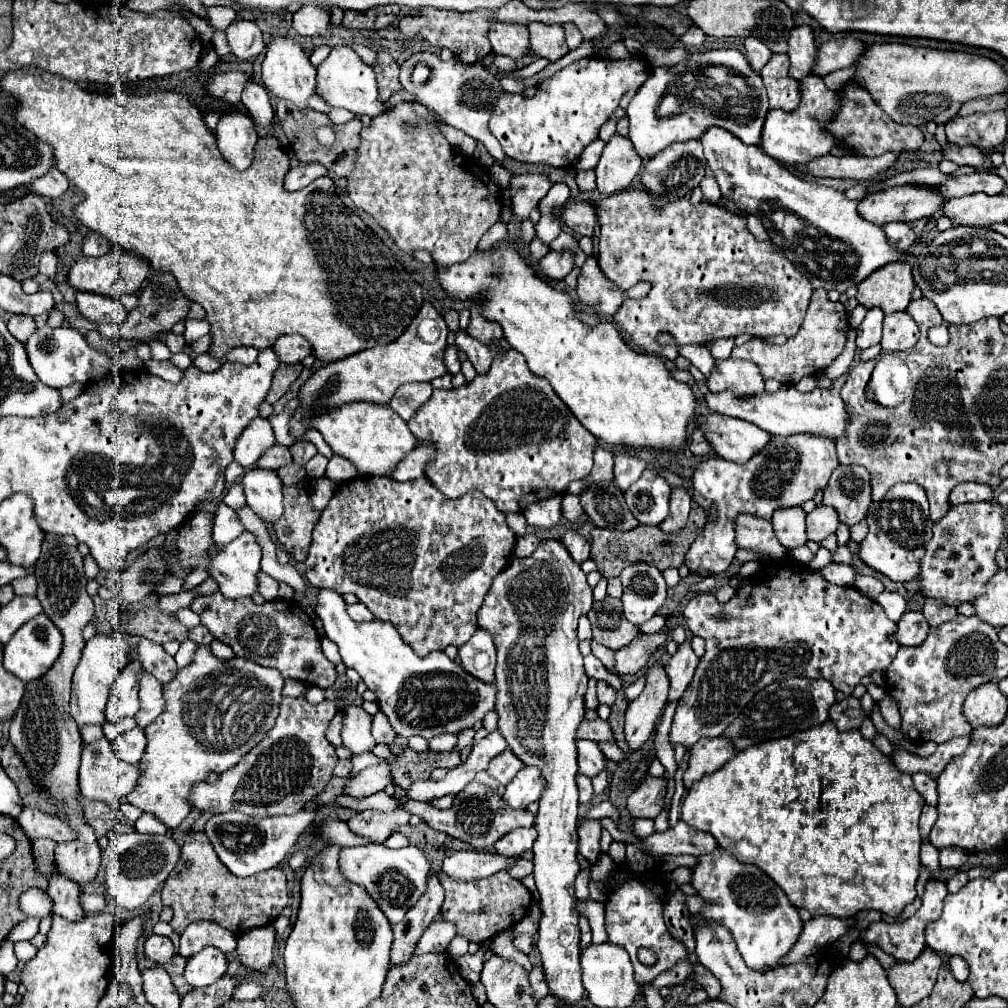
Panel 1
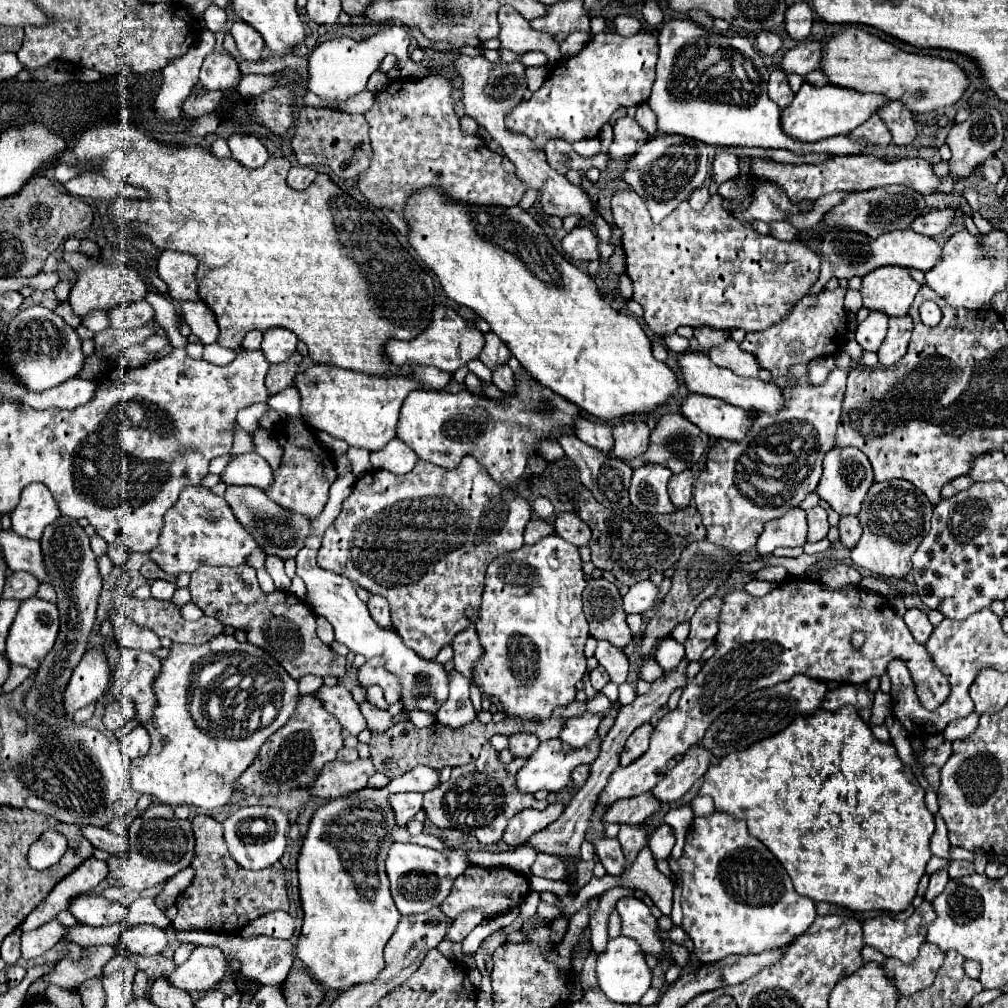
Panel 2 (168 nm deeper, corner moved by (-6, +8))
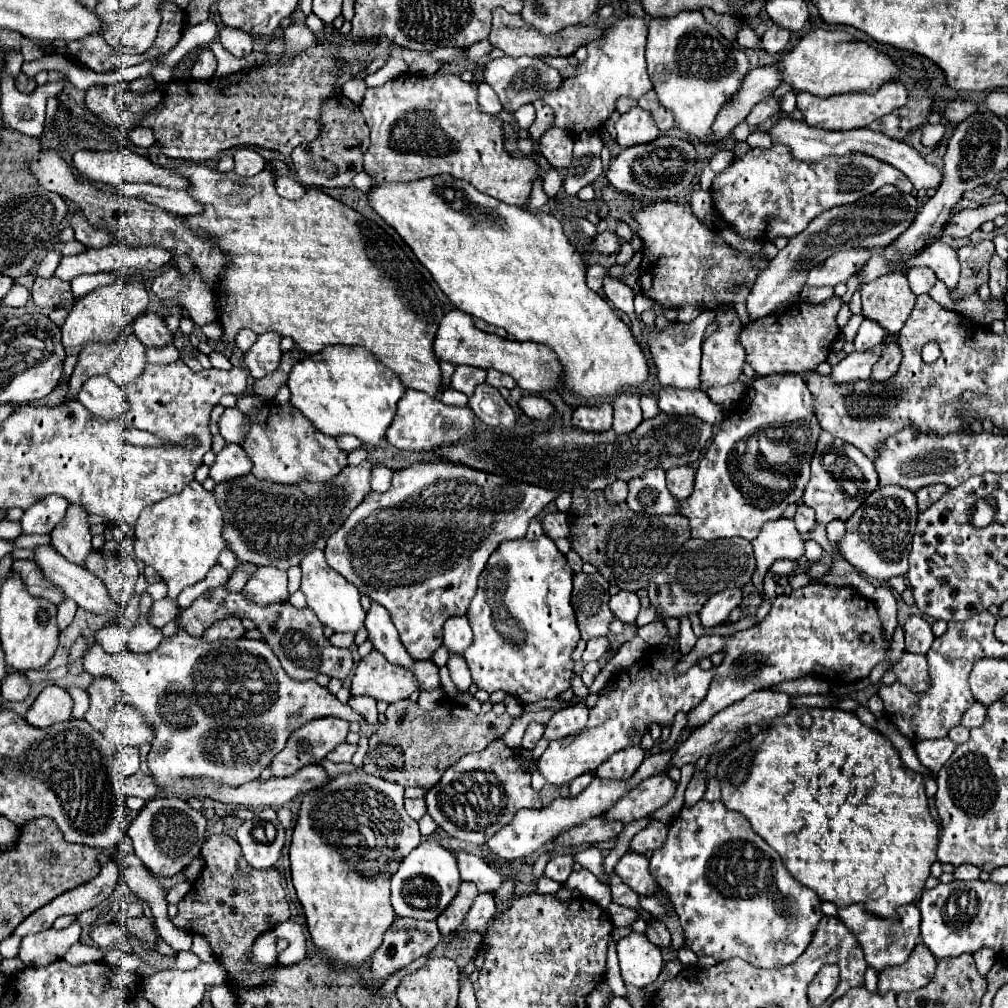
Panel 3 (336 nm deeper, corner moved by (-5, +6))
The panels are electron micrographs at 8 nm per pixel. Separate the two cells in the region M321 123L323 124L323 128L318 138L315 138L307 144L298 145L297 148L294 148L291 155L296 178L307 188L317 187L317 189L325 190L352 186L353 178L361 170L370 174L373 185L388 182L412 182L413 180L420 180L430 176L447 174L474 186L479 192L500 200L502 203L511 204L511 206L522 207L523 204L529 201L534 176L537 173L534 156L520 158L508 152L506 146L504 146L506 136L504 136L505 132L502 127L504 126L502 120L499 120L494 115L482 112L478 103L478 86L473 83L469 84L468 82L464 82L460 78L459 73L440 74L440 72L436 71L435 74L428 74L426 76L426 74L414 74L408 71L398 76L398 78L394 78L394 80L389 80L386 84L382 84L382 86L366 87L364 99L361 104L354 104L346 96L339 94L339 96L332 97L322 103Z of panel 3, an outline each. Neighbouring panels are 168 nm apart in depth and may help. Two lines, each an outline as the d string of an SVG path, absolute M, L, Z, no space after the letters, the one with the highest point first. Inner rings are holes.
M408 71L398 76L398 78L394 78L394 80L389 80L386 84L382 84L382 86L366 87L364 99L359 106L365 122L368 125L371 140L370 147L363 156L363 170L370 174L373 185L388 182L412 182L413 180L420 180L430 176L447 174L474 186L474 188L483 194L500 200L502 203L511 204L511 206L522 207L523 204L529 201L534 176L537 173L534 156L520 158L508 152L506 146L504 146L506 136L504 136L505 132L502 127L504 126L502 120L499 120L494 115L482 112L478 103L478 86L473 83L469 84L468 82L464 82L464 80L460 78L459 73L440 74L440 72L436 71L435 74L428 74L428 76L426 76L426 74L414 74Z
M341 94L332 97L322 103L321 123L323 128L318 138L292 151L296 178L307 188L325 190L352 186L353 178L363 170L363 156L371 144L360 106Z

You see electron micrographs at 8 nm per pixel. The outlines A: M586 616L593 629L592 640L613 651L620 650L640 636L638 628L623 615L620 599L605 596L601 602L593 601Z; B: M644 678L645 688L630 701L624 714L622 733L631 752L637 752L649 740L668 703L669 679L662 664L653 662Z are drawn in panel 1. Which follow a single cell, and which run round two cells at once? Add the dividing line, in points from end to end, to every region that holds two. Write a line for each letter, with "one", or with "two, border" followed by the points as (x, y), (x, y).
A: one
B: one

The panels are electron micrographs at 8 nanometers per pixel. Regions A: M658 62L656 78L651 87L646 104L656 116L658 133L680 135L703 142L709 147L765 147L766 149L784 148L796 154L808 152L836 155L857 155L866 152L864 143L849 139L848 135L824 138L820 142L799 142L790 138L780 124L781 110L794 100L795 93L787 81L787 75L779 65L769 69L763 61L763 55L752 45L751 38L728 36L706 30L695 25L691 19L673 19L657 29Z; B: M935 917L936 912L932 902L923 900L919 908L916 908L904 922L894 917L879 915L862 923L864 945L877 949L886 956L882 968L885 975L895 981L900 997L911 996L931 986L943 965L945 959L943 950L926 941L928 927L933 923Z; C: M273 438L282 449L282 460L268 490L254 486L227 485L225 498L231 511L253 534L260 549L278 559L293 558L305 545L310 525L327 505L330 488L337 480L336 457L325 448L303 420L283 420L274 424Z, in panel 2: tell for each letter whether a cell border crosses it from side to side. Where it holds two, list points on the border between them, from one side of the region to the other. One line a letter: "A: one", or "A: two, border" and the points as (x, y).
A: two, border (770, 69), (767, 93), (782, 108)
B: two, border (925, 940), (919, 946), (917, 954), (910, 963), (900, 961), (894, 956), (886, 957)
C: two, border (264, 491), (273, 501), (289, 512), (302, 514), (312, 521)

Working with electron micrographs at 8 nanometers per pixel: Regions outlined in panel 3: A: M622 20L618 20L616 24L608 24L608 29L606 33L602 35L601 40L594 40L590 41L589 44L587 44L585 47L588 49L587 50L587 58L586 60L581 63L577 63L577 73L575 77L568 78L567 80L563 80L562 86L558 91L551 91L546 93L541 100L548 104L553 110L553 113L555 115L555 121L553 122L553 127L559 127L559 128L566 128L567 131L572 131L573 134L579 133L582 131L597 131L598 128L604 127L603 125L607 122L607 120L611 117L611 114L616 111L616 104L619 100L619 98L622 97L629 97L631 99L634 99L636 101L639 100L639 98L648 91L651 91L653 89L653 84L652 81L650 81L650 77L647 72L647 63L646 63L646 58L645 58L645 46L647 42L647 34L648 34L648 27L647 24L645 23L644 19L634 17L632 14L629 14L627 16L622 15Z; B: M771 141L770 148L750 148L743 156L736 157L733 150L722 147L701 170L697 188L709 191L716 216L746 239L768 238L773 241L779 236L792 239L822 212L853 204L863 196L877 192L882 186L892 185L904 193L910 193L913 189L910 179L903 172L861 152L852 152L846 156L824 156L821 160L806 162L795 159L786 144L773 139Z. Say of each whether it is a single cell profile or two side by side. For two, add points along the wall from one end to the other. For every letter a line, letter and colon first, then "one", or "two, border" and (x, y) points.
A: one
B: two, border (734, 156), (729, 165), (713, 178), (709, 191)

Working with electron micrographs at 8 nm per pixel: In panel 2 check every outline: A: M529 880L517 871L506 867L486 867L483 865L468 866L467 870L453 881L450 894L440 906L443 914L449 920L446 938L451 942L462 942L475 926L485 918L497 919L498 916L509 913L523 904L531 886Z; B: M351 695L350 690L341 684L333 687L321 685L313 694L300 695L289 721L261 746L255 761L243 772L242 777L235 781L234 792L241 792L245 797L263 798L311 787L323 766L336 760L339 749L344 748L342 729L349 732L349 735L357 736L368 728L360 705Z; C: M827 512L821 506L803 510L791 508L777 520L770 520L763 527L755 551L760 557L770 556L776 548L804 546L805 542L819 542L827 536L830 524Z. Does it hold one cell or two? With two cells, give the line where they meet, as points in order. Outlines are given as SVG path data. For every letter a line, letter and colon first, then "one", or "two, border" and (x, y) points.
A: two, border (485, 917), (478, 909), (471, 908), (449, 921)
B: two, border (314, 692), (322, 705), (342, 728)
C: two, border (807, 512), (807, 527), (806, 541)

